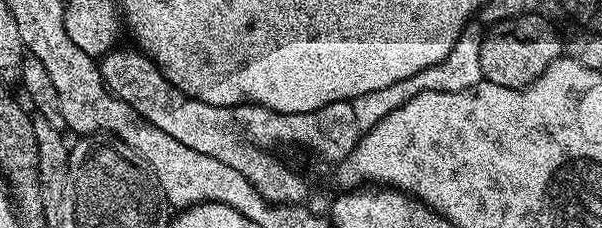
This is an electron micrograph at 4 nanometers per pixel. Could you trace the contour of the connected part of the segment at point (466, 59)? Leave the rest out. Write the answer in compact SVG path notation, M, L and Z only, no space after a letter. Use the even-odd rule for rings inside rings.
M470 22L461 31L455 46L451 46L451 54L443 58L435 66L429 66L427 70L419 70L419 74L411 74L411 78L403 78L403 82L395 82L391 86L383 86L383 90L373 90L371 94L363 94L359 98L351 101L355 110L355 120L363 130L375 127L383 118L387 118L393 110L399 110L403 102L411 102L417 94L423 94L429 90L443 90L444 92L454 92L464 88L473 88L483 80L483 62L480 61L479 52L481 50L481 37L483 28L480 23Z

